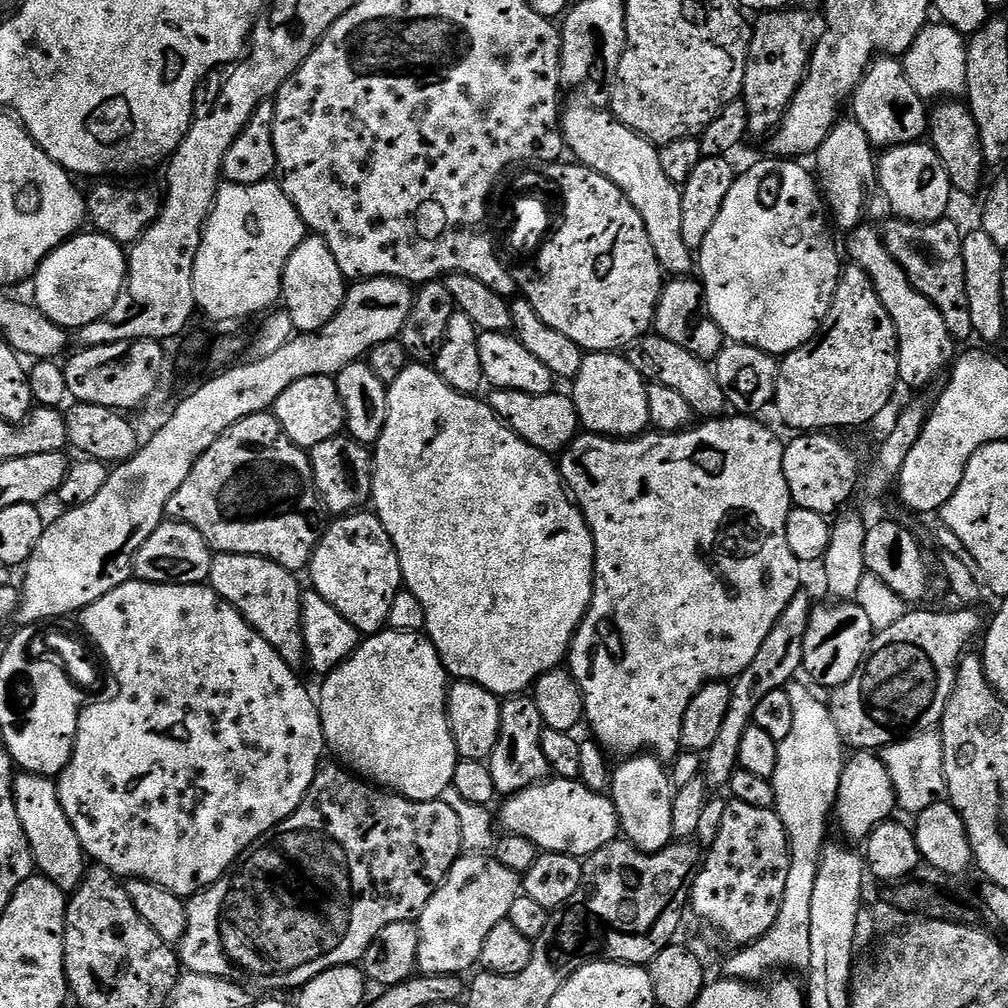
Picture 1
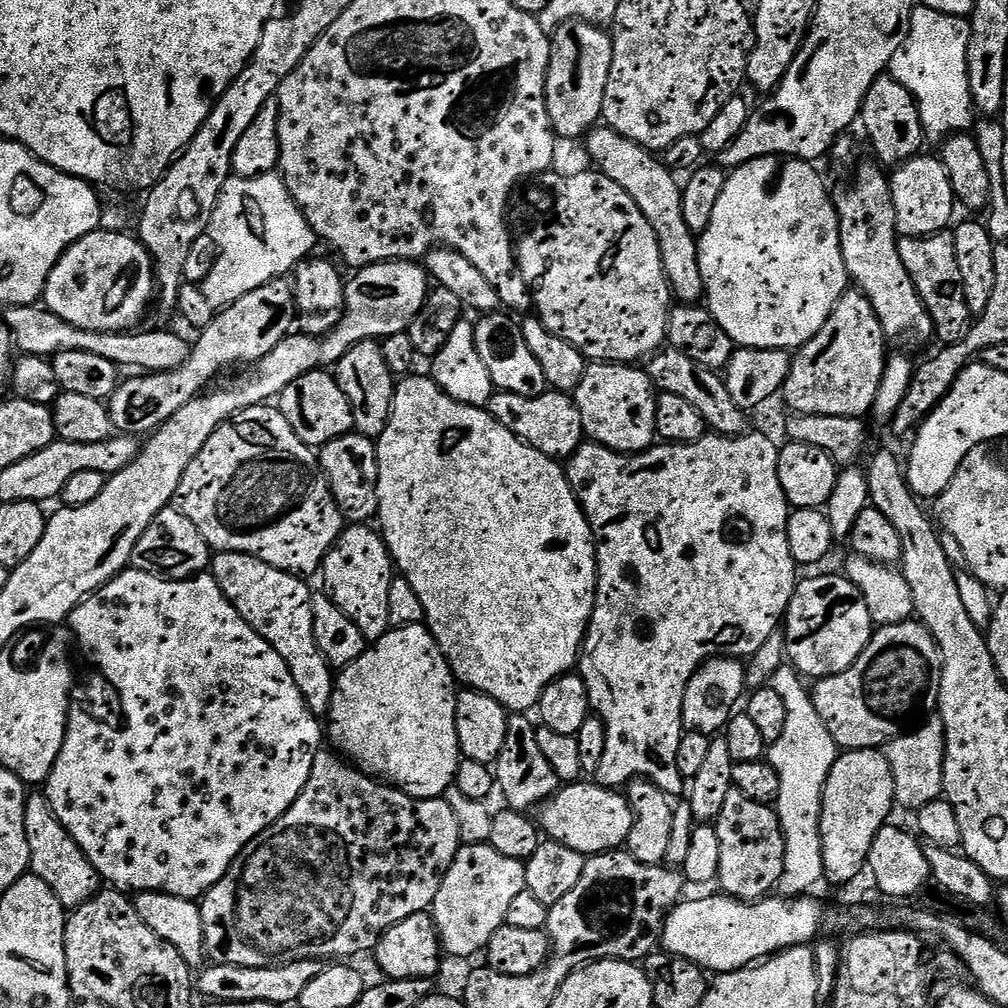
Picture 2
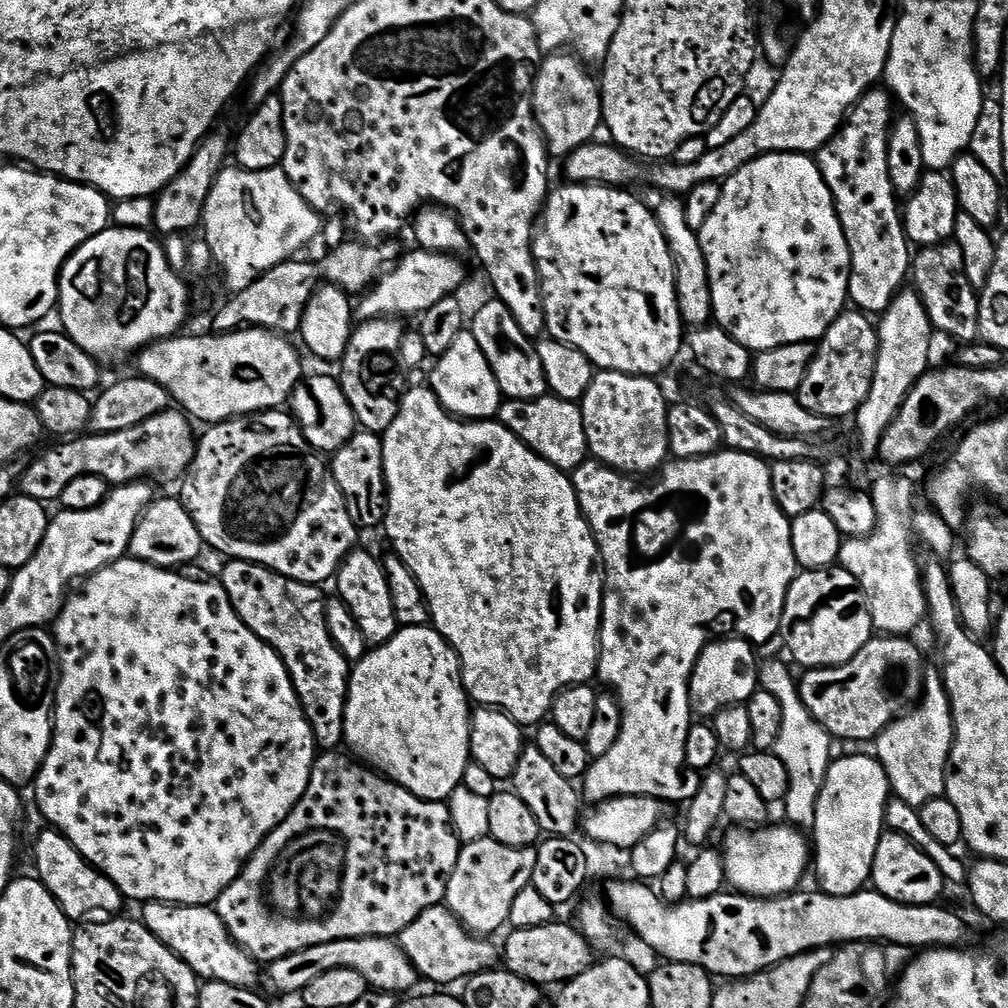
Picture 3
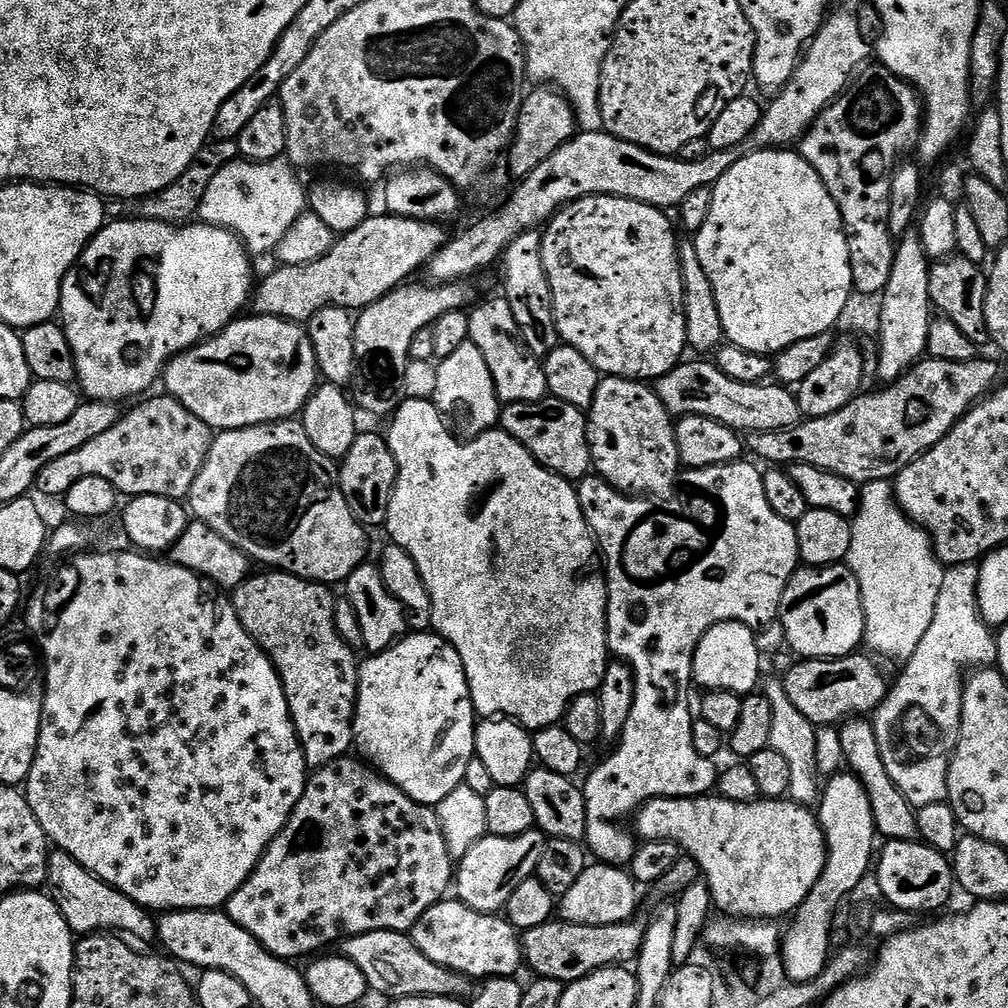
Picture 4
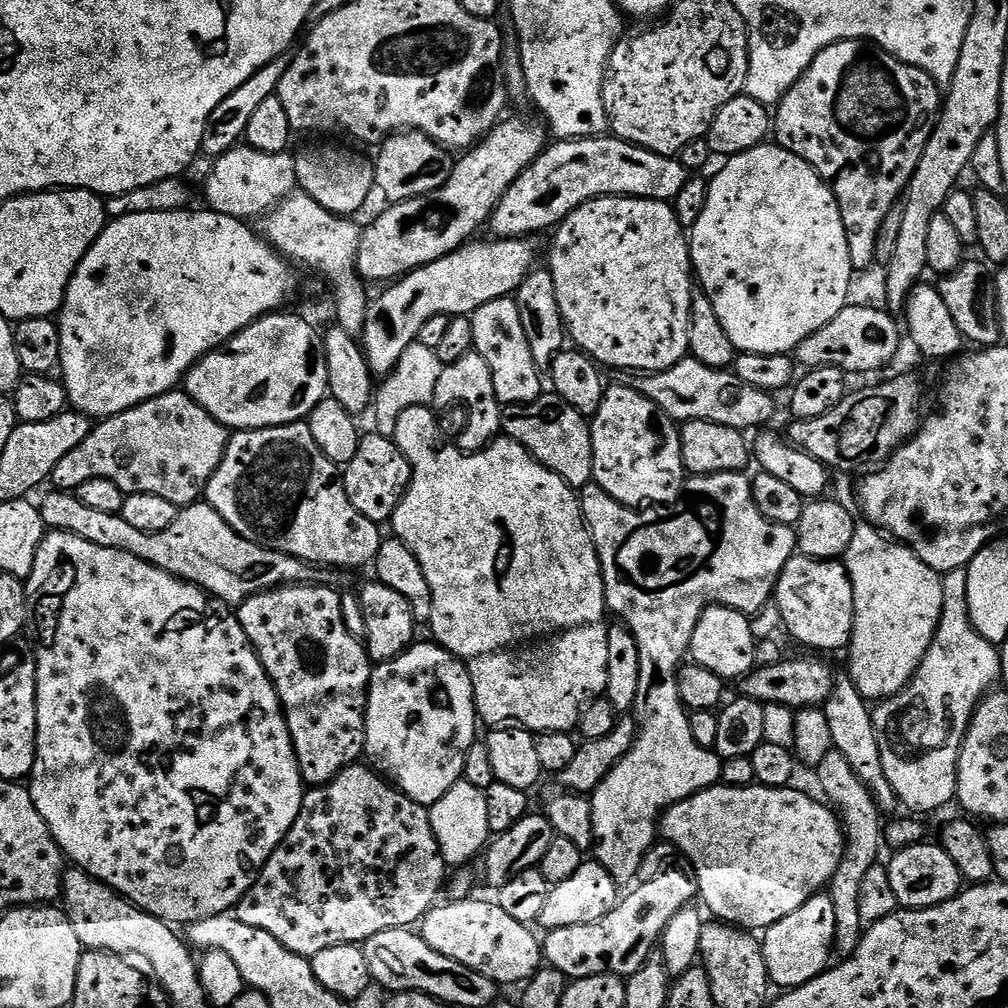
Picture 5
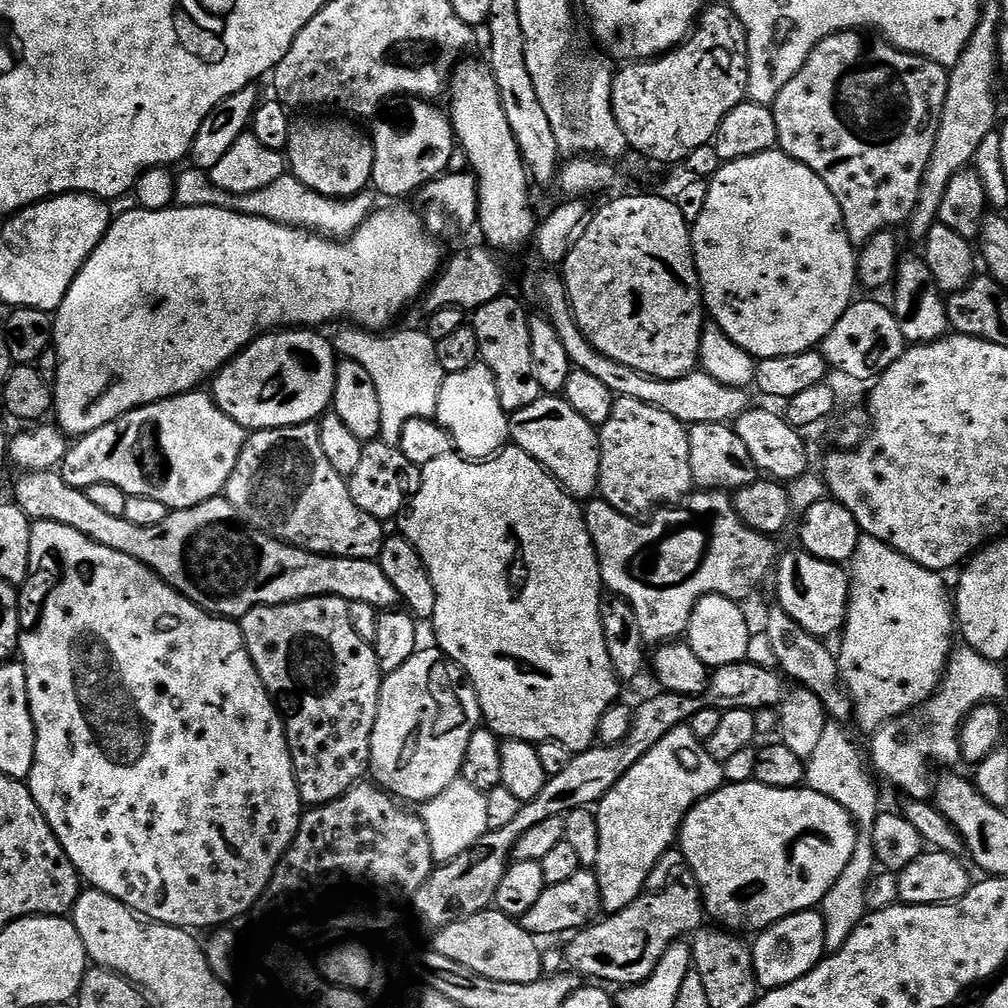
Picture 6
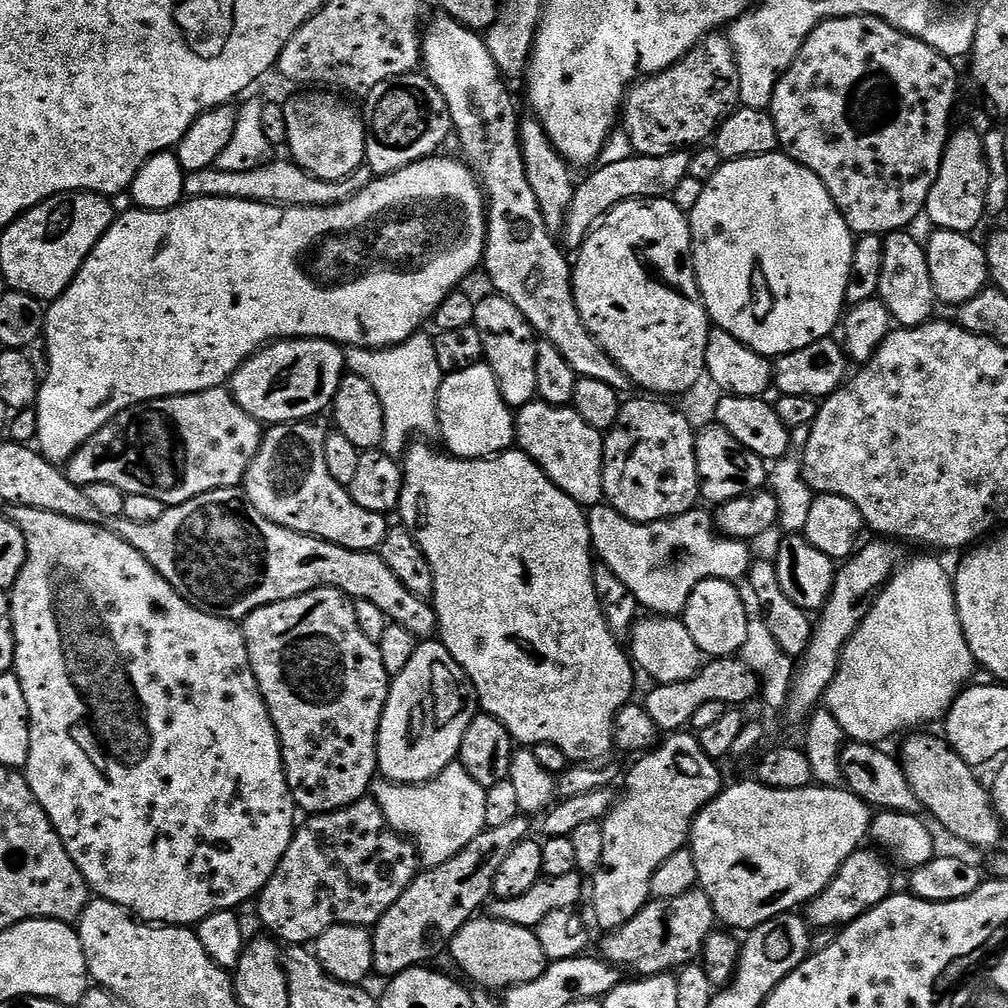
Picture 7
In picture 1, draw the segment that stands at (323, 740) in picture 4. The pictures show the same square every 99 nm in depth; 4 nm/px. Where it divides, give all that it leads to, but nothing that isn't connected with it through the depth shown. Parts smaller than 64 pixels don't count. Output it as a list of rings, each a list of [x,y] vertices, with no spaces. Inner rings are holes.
[[[216,552],[212,557],[207,583],[242,614],[251,628],[294,670],[303,669],[306,664],[304,650],[304,627],[302,626],[302,606],[300,598],[302,587],[297,573],[278,566],[278,562],[267,560],[264,556]]]

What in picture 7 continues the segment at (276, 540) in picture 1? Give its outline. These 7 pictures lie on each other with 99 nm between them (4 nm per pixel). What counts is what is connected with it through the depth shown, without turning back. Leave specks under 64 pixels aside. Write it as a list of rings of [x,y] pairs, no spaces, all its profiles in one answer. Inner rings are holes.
[[[320,422],[273,424],[263,433],[260,449],[244,476],[243,495],[270,522],[355,552],[376,552],[386,538],[389,517],[362,510],[345,485],[334,482],[326,466],[328,432]]]

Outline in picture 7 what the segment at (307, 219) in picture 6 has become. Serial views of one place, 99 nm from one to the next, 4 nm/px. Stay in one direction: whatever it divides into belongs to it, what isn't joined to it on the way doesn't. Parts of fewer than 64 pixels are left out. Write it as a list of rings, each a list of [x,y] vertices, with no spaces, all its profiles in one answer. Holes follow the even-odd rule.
[[[273,159],[271,164],[263,164],[254,170],[241,172],[220,172],[215,166],[206,170],[189,172],[184,177],[185,197],[197,200],[207,196],[218,198],[238,198],[239,200],[257,200],[259,204],[282,204],[305,208],[306,206],[326,206],[340,204],[354,194],[358,194],[366,186],[370,186],[374,179],[371,168],[362,166],[354,170],[345,180],[323,180],[302,170],[291,159]]]

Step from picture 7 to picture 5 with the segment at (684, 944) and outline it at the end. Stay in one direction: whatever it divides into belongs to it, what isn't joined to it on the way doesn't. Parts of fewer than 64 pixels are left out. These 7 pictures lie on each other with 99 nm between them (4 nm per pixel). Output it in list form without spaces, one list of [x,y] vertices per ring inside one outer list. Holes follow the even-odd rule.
[[[687,862],[667,868],[658,878],[637,883],[632,890],[606,918],[598,918],[598,922],[551,929],[542,940],[542,956],[547,967],[561,971],[569,981],[591,976],[629,978],[642,970],[652,952],[657,951],[674,914],[695,905],[700,895],[696,872]]]

